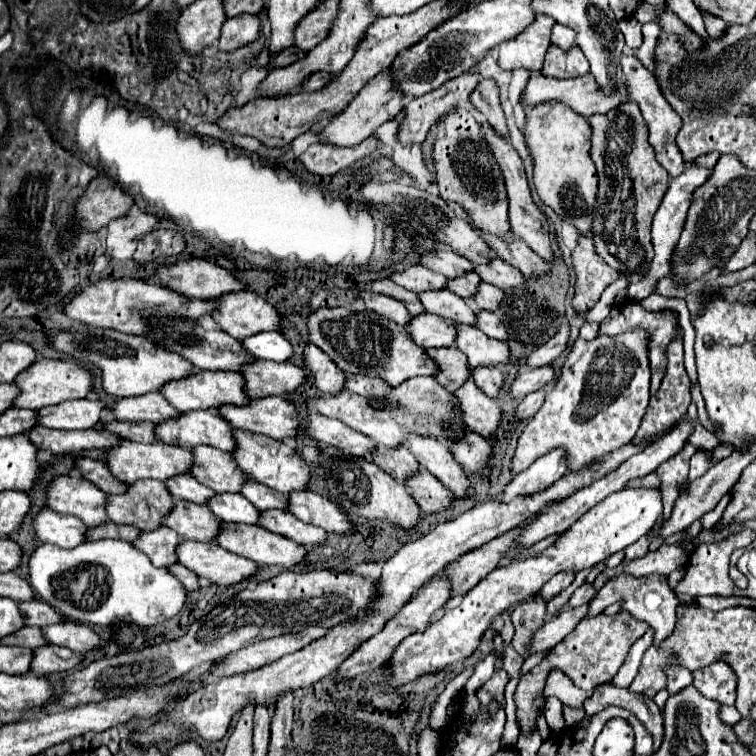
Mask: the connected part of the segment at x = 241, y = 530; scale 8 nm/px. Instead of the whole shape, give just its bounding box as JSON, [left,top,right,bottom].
[213,522,307,568]

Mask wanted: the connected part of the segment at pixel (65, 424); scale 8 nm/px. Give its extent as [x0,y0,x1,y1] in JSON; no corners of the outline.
[37,398,105,430]

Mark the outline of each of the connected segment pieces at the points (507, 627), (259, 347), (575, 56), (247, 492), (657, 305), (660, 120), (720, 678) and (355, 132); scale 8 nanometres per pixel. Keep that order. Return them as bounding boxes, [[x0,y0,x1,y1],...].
[[499,610,513,644],[241,330,293,362],[541,46,589,78],[241,480,287,510],[640,294,697,383],[621,54,685,178],[693,662,737,704],[317,74,403,148]]

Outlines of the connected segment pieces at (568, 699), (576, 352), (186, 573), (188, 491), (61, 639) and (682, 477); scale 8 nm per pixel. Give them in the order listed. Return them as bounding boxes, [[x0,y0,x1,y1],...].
[[543,668,591,708],[511,330,649,474],[169,564,199,590],[165,474,215,504],[41,620,101,654],[655,444,697,518]]

